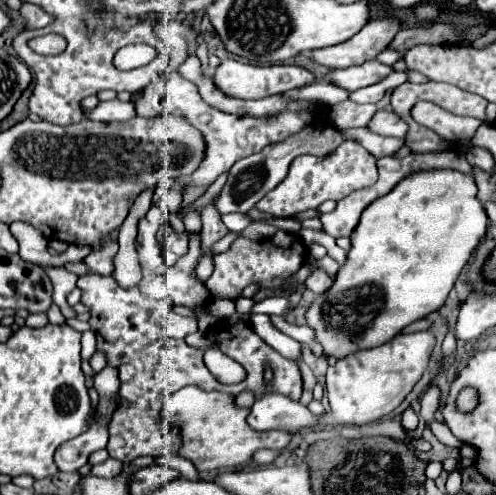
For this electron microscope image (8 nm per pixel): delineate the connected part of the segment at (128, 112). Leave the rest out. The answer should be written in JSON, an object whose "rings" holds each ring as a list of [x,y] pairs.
{"rings":[[[115,99],[115,101],[99,103],[95,109],[87,111],[87,117],[95,121],[115,121],[115,119],[123,121],[123,119],[135,117],[135,109],[133,109],[133,103],[123,103]]]}

